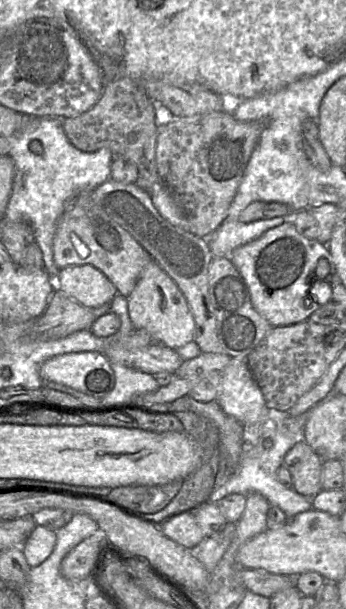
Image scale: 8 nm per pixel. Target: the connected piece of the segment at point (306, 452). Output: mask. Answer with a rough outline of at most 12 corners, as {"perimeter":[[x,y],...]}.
{"perimeter":[[304,440],[283,460],[294,490],[322,490],[322,463]]}

